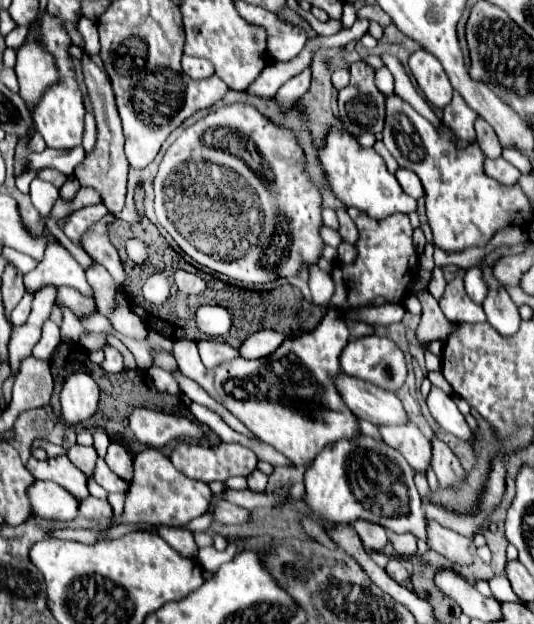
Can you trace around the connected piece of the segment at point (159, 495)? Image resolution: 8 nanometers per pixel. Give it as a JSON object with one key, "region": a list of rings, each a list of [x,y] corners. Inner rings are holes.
{"region":[[[146,448],[134,456],[134,478],[130,480],[124,514],[114,524],[150,524],[150,526],[184,526],[186,522],[208,512],[212,492],[208,484],[180,474],[168,456],[156,448]]]}

